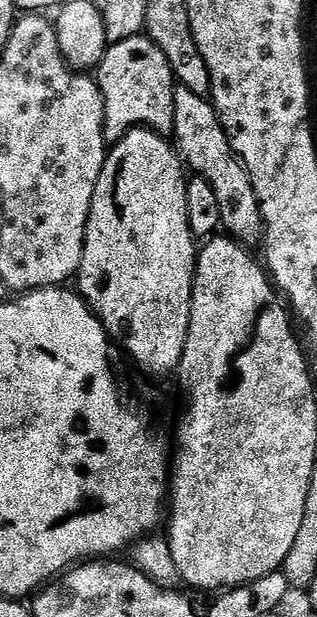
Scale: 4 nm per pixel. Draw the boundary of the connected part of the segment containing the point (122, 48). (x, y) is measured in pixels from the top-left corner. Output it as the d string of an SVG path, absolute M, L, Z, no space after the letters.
M145 34L128 41L110 43L102 64L96 69L98 85L106 105L107 140L123 139L133 127L148 127L159 133L174 130L176 80L168 57Z

